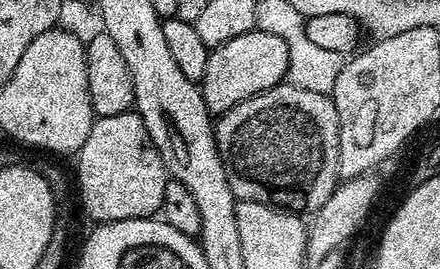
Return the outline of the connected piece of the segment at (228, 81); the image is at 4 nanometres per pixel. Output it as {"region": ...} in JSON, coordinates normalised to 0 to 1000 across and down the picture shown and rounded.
{"region":[[[580,108],[545,138],[527,138],[527,152],[509,152],[498,175],[484,178],[473,212],[473,245],[466,249],[464,286],[455,297],[464,390],[477,409],[480,431],[507,428],[518,405],[545,390],[545,375],[564,375],[564,361],[582,361],[643,305],[652,290],[655,257],[657,175],[648,149],[625,126]]]}

